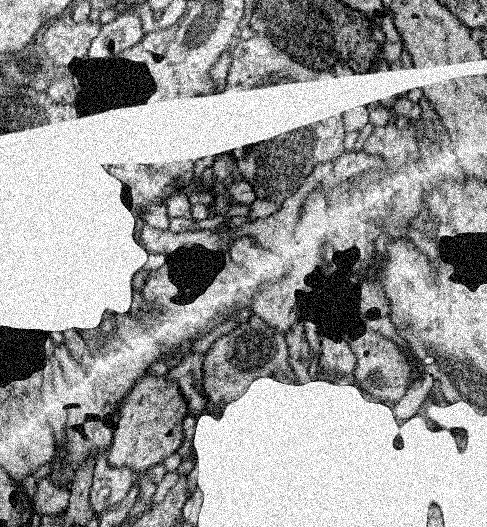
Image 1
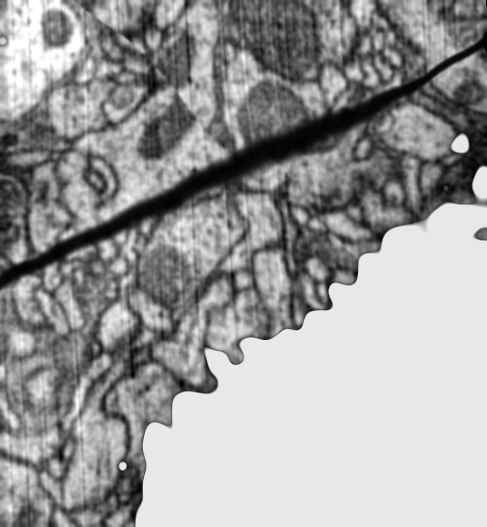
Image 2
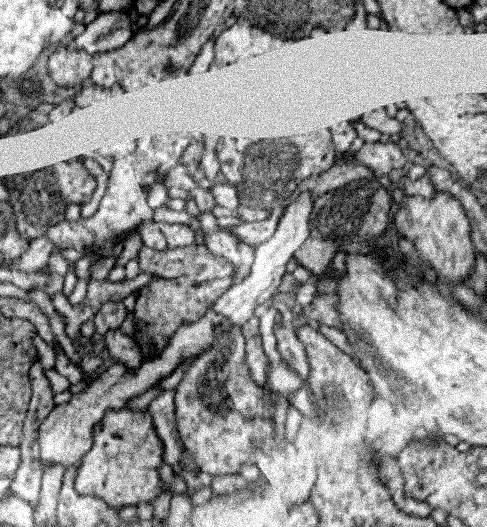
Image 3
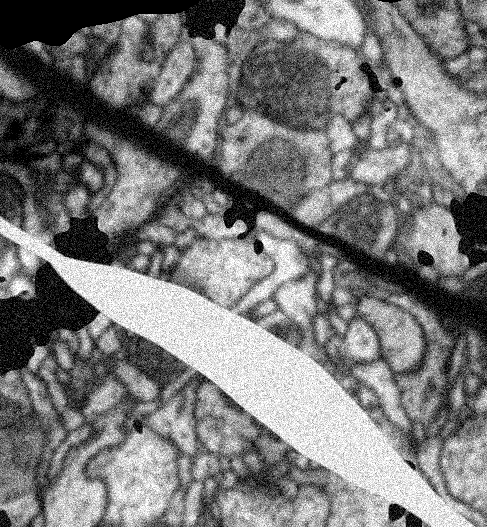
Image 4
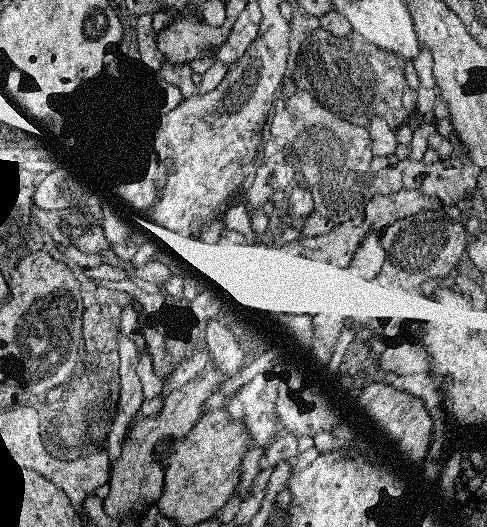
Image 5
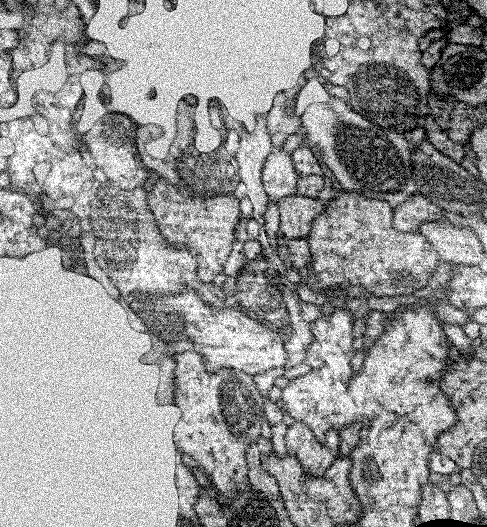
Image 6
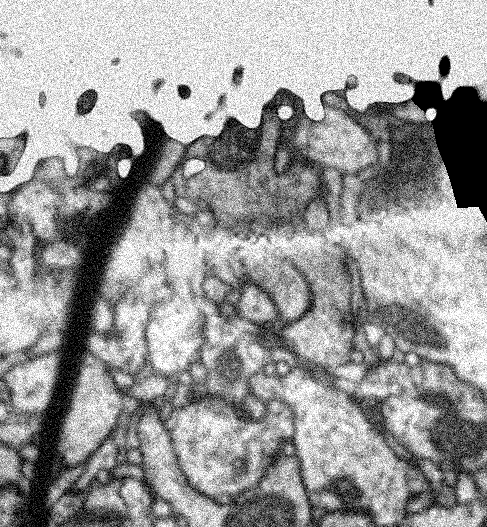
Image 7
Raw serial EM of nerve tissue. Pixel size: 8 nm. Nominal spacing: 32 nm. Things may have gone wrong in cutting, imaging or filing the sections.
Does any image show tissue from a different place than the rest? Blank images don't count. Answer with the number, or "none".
6

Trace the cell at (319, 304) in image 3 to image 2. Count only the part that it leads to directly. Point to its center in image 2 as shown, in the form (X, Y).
(338, 222)

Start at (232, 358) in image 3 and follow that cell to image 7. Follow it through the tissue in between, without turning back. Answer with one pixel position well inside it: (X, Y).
(176, 334)

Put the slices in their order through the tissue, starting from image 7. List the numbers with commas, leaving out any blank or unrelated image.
7, 2, 4, 5, 1, 3

